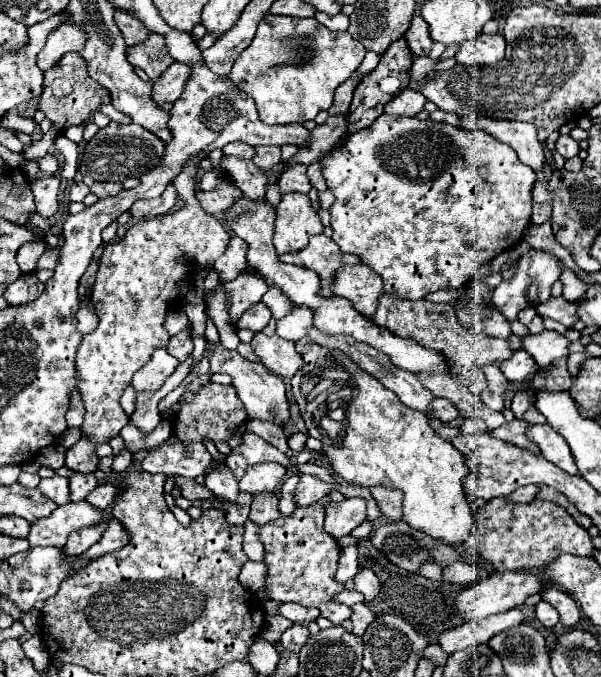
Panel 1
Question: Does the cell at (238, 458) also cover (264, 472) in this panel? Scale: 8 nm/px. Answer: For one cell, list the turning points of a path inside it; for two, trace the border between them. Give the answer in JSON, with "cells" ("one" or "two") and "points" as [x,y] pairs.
{"cells":"two","points":[[238,480],[245,476],[245,471],[248,468],[259,463],[275,462],[290,469]]}

